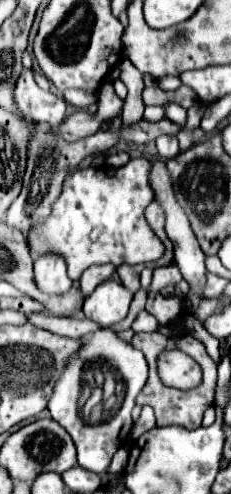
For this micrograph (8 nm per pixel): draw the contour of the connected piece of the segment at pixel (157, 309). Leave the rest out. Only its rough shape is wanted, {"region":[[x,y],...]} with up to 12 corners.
{"region":[[158,294],[145,310],[167,325],[181,314],[183,302]]}

